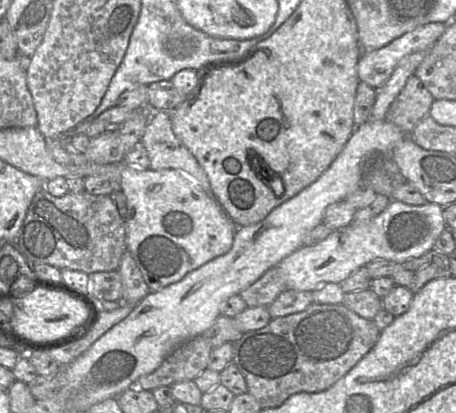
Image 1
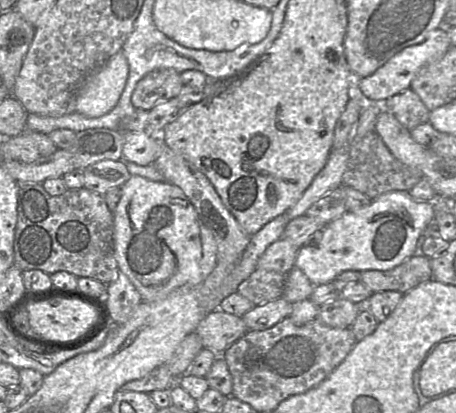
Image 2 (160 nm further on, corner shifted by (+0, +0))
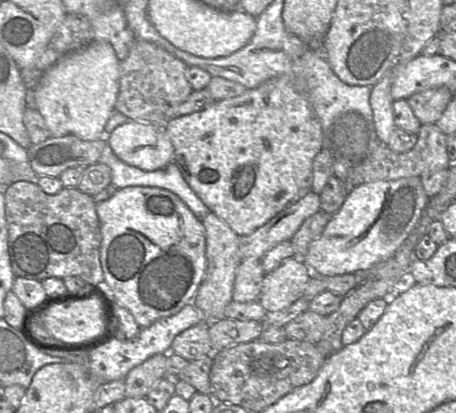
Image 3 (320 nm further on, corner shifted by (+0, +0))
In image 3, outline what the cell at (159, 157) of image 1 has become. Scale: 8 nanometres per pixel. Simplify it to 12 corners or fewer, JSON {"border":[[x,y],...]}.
{"border":[[214,212],[207,268],[193,303],[205,321],[222,318],[242,262],[240,236]]}

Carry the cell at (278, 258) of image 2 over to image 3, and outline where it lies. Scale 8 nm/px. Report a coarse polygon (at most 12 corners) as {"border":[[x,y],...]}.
{"border":[[261,258],[236,270],[232,300],[257,301],[265,275]]}

